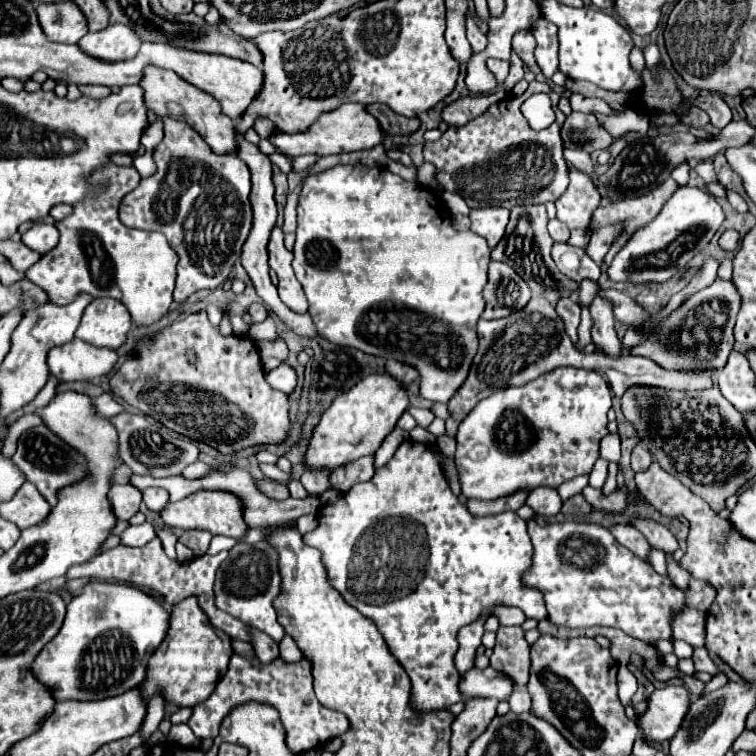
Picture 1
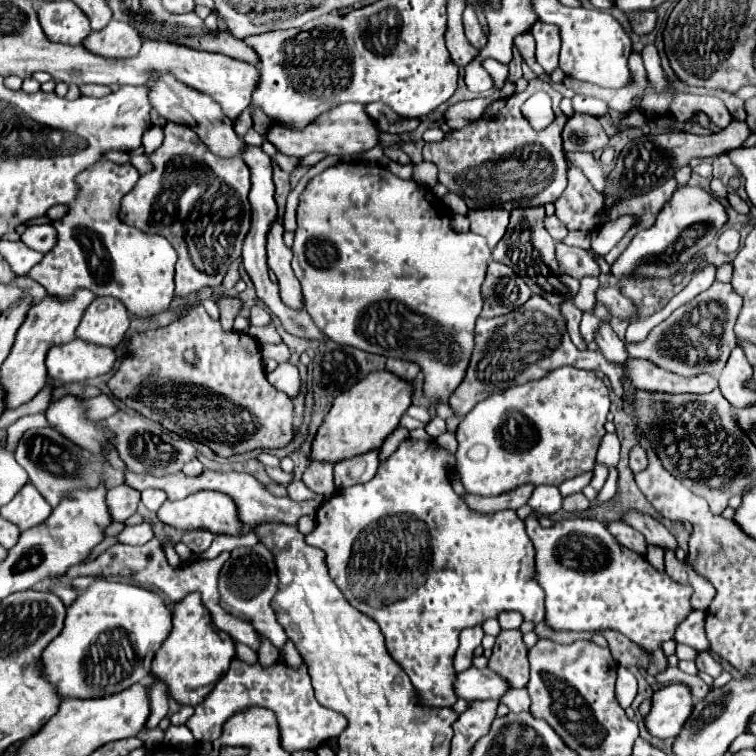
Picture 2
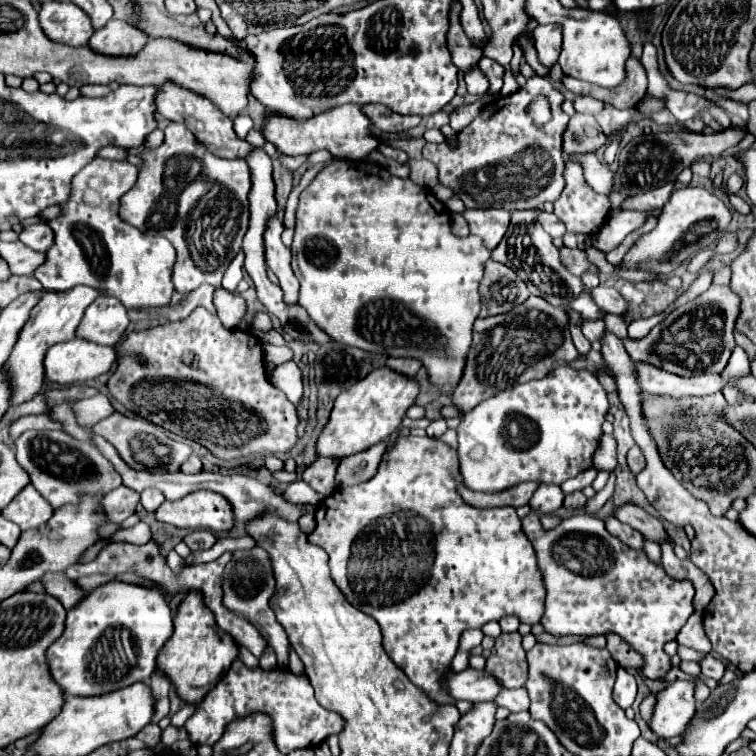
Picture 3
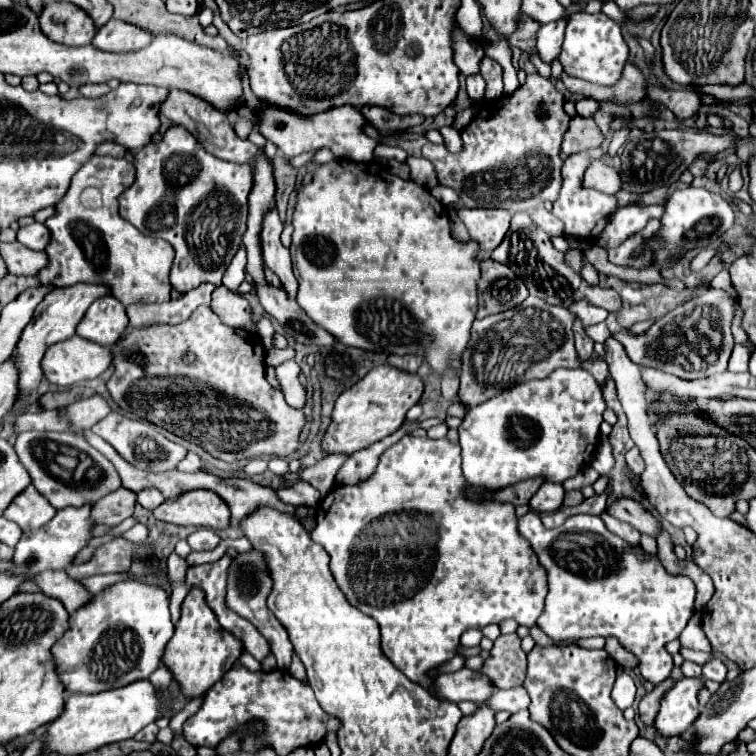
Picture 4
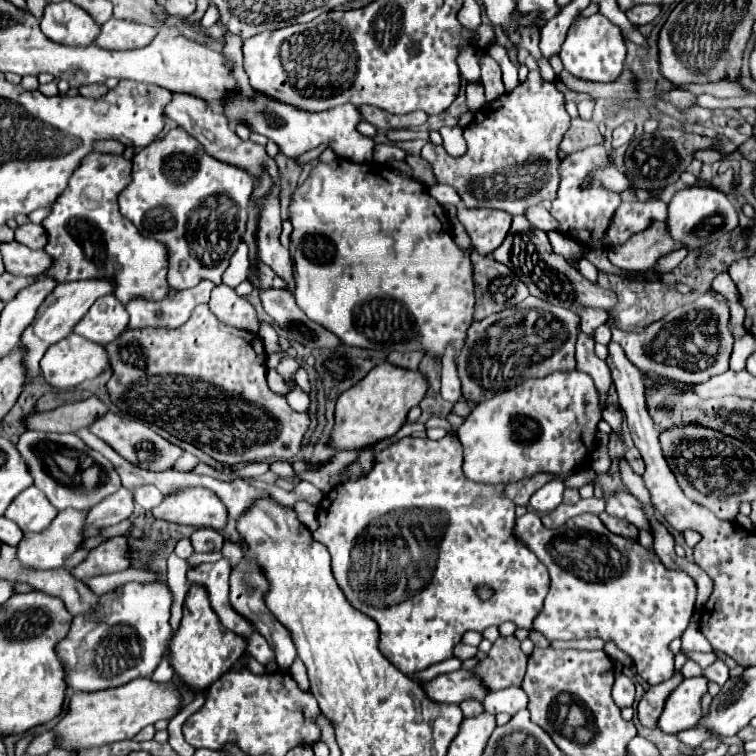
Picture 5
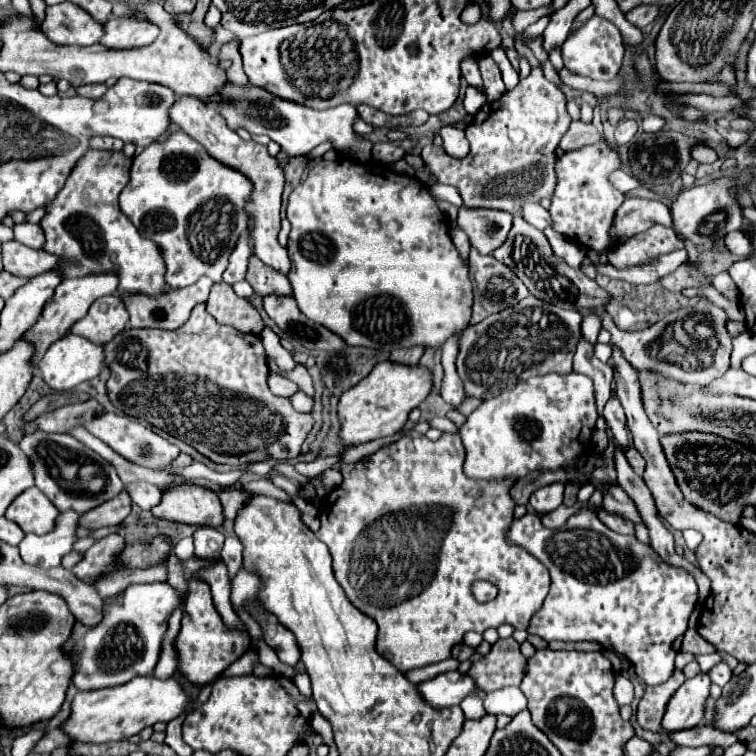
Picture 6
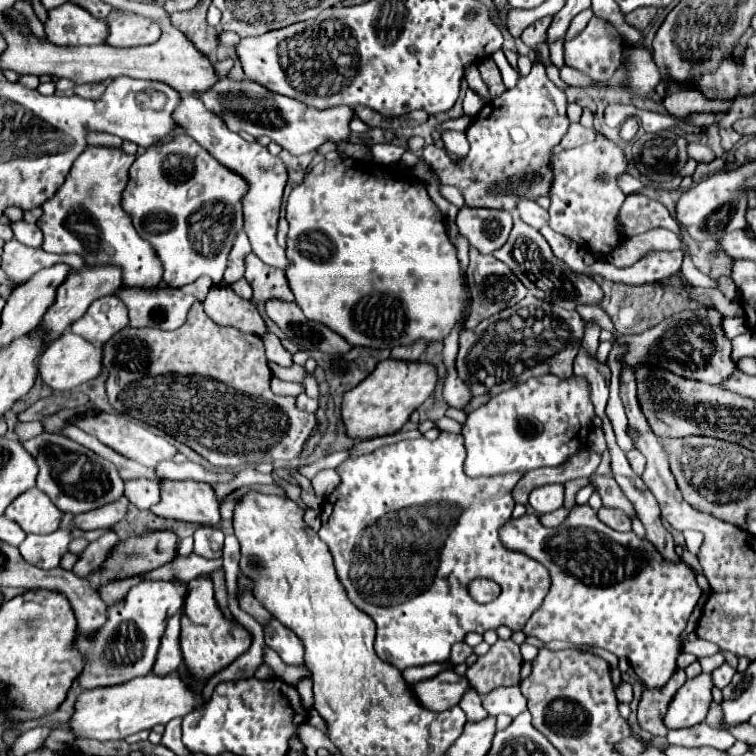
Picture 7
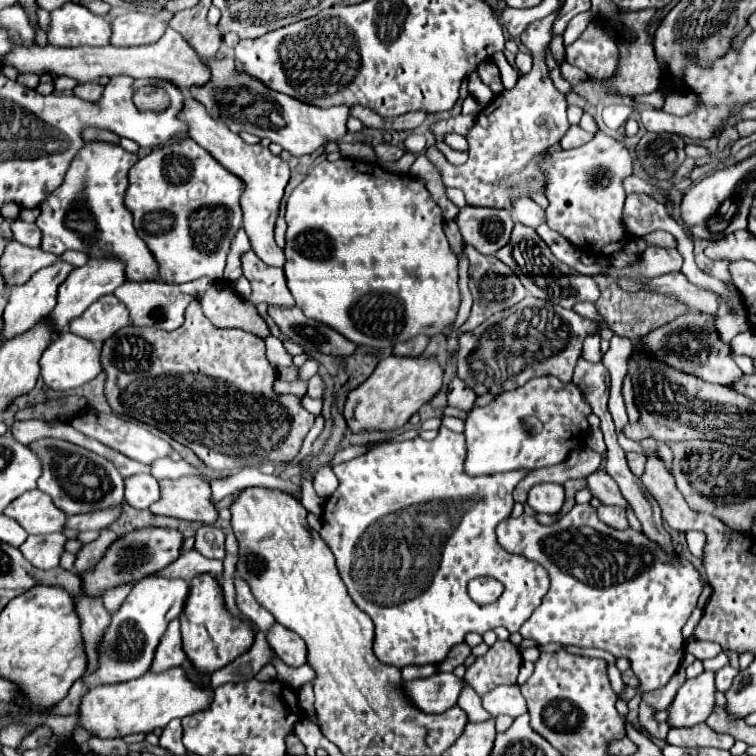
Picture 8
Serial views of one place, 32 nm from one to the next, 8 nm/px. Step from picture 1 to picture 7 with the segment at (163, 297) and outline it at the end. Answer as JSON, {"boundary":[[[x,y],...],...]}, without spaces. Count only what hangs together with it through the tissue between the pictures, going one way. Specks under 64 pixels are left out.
{"boundary":[[[88,146],[82,156],[76,158],[64,186],[48,204],[44,204],[44,216],[38,220],[44,232],[42,248],[52,254],[78,254],[86,266],[120,266],[122,288],[160,288],[162,262],[152,244],[138,236],[130,216],[120,208],[122,190],[128,184],[128,170],[134,156],[116,148],[92,148]]]}

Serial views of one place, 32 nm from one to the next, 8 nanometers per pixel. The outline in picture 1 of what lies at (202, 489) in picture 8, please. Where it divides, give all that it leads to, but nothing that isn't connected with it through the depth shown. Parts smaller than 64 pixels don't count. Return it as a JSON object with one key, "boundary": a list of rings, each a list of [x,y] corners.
{"boundary":[[[198,490],[190,496],[186,496],[180,502],[168,502],[164,510],[160,512],[162,520],[180,530],[206,530],[210,534],[220,534],[220,536],[230,536],[236,540],[242,540],[248,532],[248,524],[244,520],[244,504],[242,500],[226,490]]]}

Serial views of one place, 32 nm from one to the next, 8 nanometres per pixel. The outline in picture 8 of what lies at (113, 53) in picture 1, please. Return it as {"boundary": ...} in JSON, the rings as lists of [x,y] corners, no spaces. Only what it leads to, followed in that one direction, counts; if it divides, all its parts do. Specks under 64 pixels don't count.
{"boundary":[[[126,12],[112,20],[112,46],[142,46],[160,40],[168,20],[172,18],[170,12],[162,12],[160,16],[148,16],[140,12]]]}

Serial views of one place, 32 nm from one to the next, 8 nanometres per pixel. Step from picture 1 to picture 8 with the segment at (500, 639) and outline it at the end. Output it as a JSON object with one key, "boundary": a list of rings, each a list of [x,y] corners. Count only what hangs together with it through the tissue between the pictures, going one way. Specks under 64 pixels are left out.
{"boundary":[[[498,640],[488,654],[476,658],[476,662],[466,670],[464,680],[476,690],[478,696],[484,696],[496,686],[516,684],[520,666],[520,648],[510,640]]]}

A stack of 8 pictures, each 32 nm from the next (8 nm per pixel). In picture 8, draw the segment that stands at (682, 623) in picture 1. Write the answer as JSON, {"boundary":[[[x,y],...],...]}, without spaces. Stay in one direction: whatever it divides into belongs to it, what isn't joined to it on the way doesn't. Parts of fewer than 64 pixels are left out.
{"boundary":[[[686,640],[686,652],[694,654],[698,660],[706,660],[706,658],[712,658],[716,654],[722,652],[722,648],[718,644],[712,644],[712,642],[704,642],[704,640]]]}

